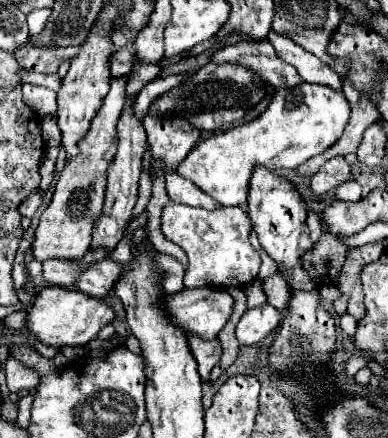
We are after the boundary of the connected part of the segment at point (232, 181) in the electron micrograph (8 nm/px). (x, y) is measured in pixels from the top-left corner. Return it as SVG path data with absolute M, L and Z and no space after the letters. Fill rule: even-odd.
M300 84L274 92L268 108L250 122L226 128L214 136L200 140L180 162L178 170L192 180L200 190L224 206L246 204L252 170L264 166L268 170L298 168L308 158L322 154L344 132L350 118L350 104L342 90L332 90L320 84Z

